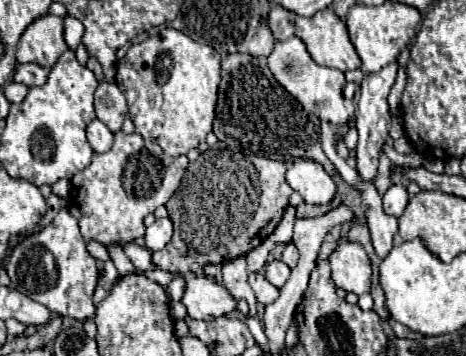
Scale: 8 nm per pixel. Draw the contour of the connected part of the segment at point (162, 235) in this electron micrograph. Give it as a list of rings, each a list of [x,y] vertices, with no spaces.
[[[160,218],[160,220],[156,220],[152,226],[146,228],[146,234],[144,234],[146,248],[152,250],[152,252],[162,250],[162,248],[170,242],[170,236],[172,236],[170,218]]]

